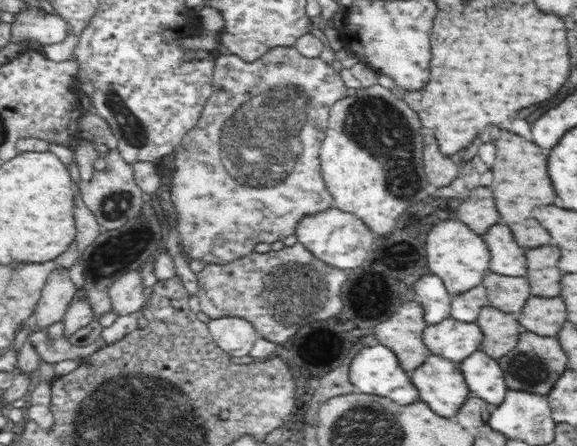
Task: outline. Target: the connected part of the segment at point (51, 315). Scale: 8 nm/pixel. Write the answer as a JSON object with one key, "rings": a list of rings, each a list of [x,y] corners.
{"rings":[[[56,268],[48,276],[30,322],[45,330],[48,326],[63,321],[77,289],[68,275],[68,269]]]}

